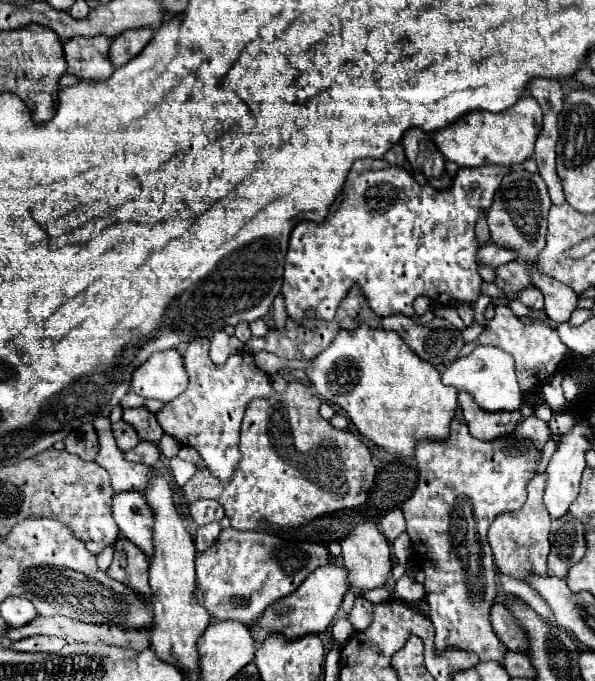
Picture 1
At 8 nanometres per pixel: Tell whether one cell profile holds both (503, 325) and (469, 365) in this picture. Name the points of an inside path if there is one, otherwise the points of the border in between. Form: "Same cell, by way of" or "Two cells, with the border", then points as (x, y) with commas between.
Two cells, with the border (475, 345), (494, 346), (509, 353), (510, 357), (513, 357), (514, 360), (518, 385), (525, 393)

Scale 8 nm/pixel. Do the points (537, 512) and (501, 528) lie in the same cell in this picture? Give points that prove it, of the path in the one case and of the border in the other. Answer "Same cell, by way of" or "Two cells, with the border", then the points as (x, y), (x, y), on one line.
Same cell, by way of (514, 525)

